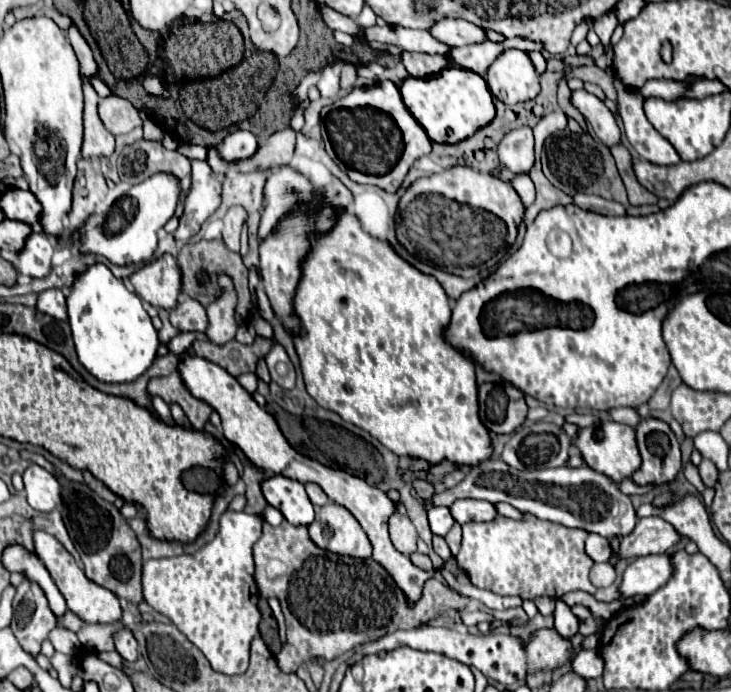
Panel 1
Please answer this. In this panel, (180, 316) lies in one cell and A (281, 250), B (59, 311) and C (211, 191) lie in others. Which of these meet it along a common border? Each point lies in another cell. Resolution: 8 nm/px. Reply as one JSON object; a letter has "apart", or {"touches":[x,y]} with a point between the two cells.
{"A":"apart","B":"apart","C":"apart"}

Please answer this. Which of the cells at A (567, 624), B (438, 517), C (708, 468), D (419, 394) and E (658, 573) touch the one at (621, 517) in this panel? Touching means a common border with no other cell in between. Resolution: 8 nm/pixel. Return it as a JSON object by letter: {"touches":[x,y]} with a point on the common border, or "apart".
{"A":"apart","B":{"touches":[438,505]},"C":"apart","D":{"touches":[481,461]},"E":"apart"}

